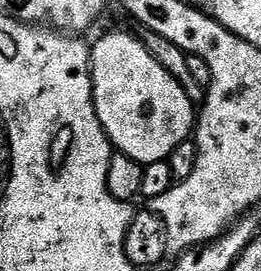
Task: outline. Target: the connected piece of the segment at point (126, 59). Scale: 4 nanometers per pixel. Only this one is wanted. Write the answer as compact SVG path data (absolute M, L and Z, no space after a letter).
M109 32L106 36L101 36L91 48L91 63L93 65L93 101L95 102L95 114L99 114L99 122L103 126L103 130L107 134L109 143L120 155L137 160L140 164L154 164L160 160L168 160L169 155L175 150L175 146L179 146L184 140L190 139L191 133L195 128L195 101L189 97L183 90L183 86L179 86L179 82L167 70L163 70L163 66L159 66L157 59L149 53L149 45L144 39L136 40L129 32Z

